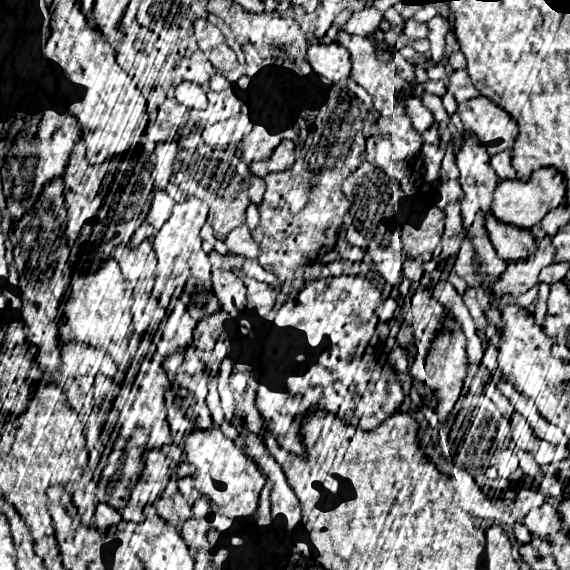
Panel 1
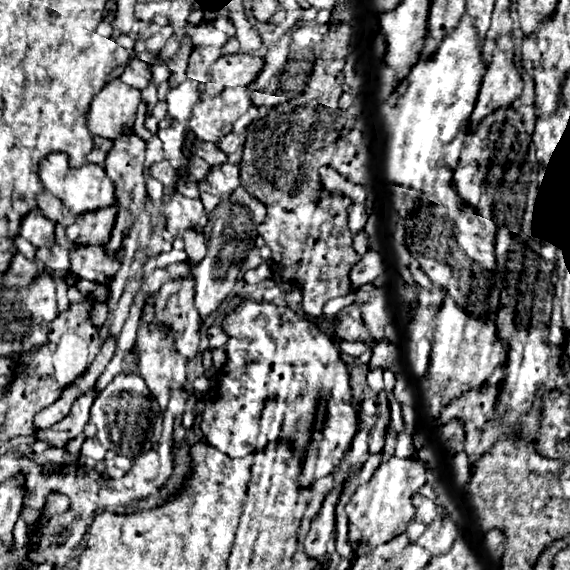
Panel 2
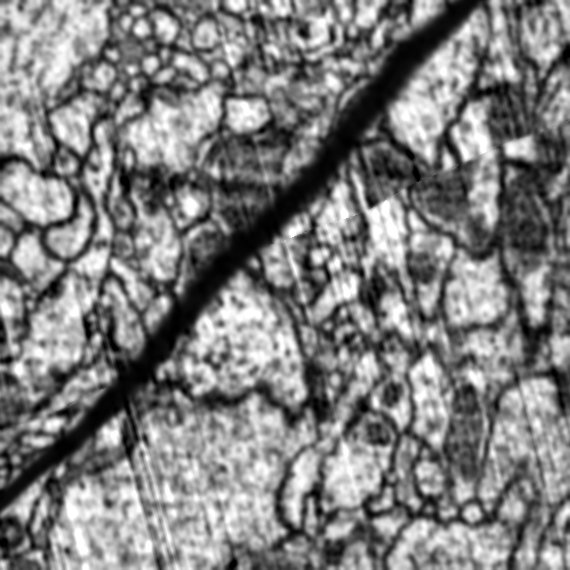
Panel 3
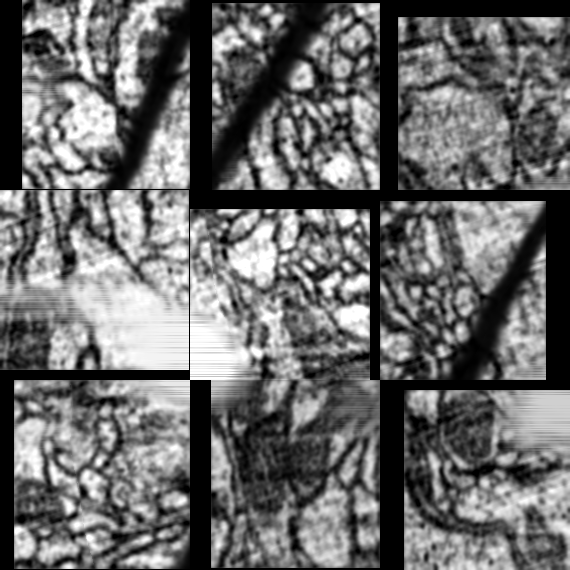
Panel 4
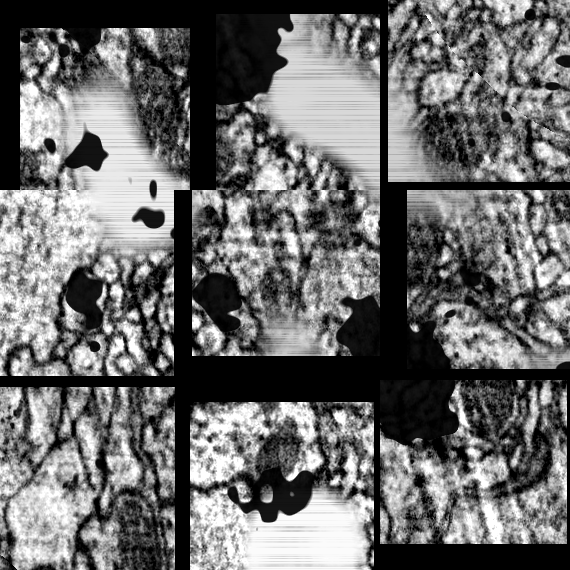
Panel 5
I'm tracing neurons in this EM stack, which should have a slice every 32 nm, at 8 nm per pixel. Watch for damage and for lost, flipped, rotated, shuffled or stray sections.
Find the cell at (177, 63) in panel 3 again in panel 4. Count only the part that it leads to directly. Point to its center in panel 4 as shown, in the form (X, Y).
(360, 283)

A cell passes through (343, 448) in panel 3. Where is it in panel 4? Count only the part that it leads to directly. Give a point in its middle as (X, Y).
(100, 132)

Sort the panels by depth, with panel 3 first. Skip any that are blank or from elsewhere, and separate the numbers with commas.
3, 1, 2, 5, 4

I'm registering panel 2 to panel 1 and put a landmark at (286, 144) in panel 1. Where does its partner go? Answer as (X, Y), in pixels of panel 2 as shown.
(327, 167)

